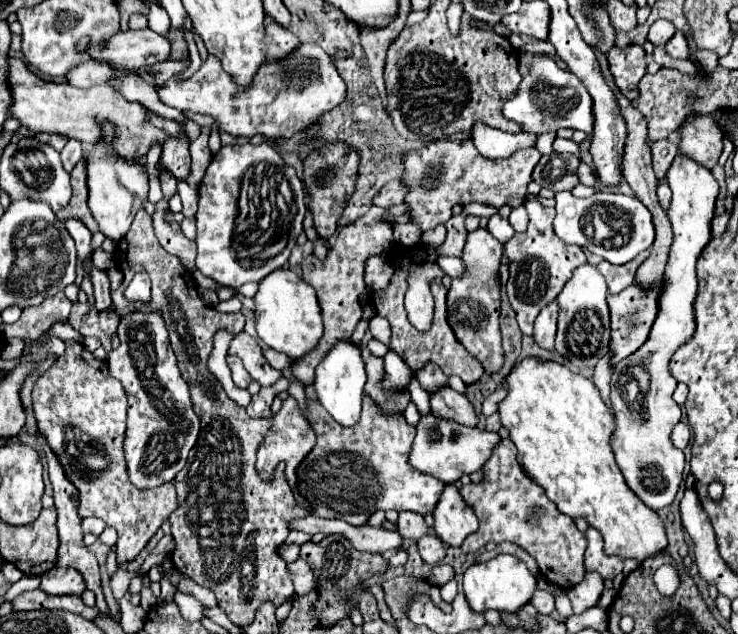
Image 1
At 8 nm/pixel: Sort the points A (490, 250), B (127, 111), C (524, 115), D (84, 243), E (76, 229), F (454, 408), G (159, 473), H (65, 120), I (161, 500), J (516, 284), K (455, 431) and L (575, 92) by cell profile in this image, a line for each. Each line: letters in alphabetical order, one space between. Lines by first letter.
A
B H
C L
D E
F
G
I
J
K

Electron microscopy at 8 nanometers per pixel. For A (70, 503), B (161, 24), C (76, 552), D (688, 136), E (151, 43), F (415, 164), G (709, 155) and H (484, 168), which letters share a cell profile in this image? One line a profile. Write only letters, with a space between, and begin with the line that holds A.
A C
B
D G
E
F H

